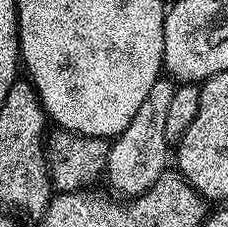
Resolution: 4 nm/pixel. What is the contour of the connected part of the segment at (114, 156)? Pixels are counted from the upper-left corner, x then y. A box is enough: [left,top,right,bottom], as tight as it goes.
[105,79,176,199]

